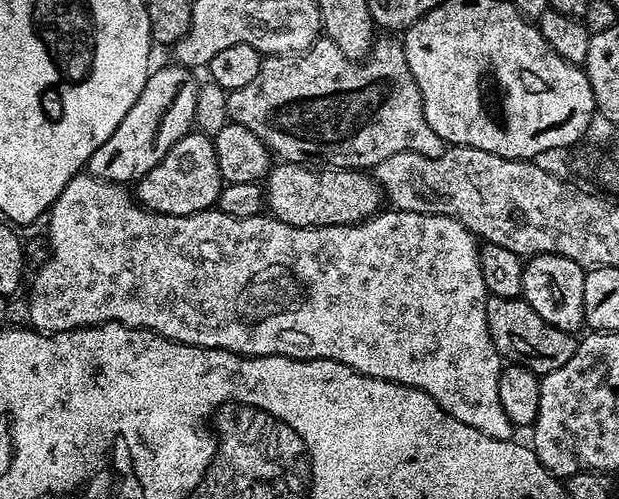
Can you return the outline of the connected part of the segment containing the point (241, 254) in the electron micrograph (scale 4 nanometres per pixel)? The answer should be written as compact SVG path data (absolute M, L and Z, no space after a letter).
M80 172L59 193L59 199L50 208L51 223L47 226L51 255L48 256L47 263L36 272L35 279L31 282L31 295L27 298L27 318L31 321L28 323L34 329L44 334L60 334L66 330L79 330L82 326L120 322L126 326L135 326L138 330L151 330L181 344L228 350L234 354L245 354L249 358L280 354L286 358L337 360L362 374L402 386L412 386L425 392L449 416L461 420L461 424L469 424L469 428L477 428L477 432L485 432L485 436L493 436L493 440L510 442L516 437L517 427L511 423L509 416L505 416L505 408L501 408L501 392L497 392L505 362L489 336L489 295L485 288L485 276L481 276L481 246L475 235L466 230L457 219L444 214L422 214L387 208L374 218L366 218L353 226L297 228L270 216L238 218L217 208L202 210L189 216L158 214L139 205L128 191L127 195L123 190L126 189L120 183L103 182L89 173Z

